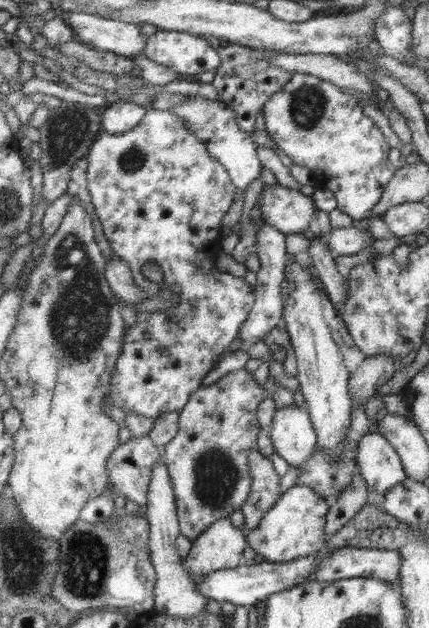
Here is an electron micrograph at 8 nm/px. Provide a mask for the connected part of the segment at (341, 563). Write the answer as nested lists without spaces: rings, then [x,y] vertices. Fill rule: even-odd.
[[[342,547],[330,558],[324,558],[308,580],[334,580],[375,577],[401,587],[403,557],[399,550]]]

